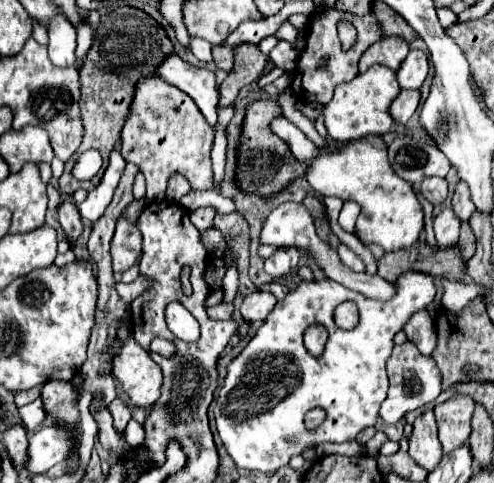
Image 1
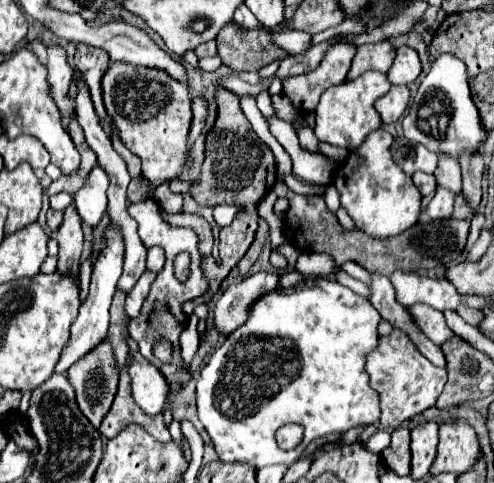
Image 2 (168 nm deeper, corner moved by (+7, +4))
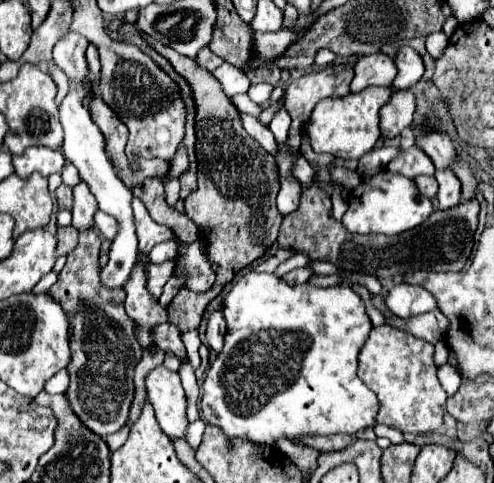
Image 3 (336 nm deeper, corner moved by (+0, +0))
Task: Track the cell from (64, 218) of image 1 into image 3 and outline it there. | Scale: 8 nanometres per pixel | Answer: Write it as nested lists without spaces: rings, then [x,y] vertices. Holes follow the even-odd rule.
[[[91,229],[79,235],[77,249],[67,257],[57,283],[47,291],[55,299],[69,321],[69,349],[71,361],[67,399],[71,411],[81,419],[81,423],[99,437],[107,437],[125,427],[135,395],[133,371],[139,363],[143,351],[135,337],[133,319],[125,313],[125,289],[123,287],[103,287],[99,273],[99,235]]]

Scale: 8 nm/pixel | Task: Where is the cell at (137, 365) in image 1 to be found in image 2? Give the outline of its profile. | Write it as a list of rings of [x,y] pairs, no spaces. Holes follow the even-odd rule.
[[[130,335],[126,337],[126,343],[128,343],[128,353],[132,357],[132,363],[128,367],[130,379],[132,379],[130,381],[132,397],[146,413],[160,413],[164,399],[168,395],[164,377],[160,375],[156,365],[152,365],[148,359],[140,355],[138,345]]]

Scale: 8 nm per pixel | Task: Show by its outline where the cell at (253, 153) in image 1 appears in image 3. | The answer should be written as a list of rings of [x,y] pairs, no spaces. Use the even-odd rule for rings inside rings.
[[[141,33],[141,37],[159,55],[163,55],[173,65],[173,69],[191,85],[195,99],[195,153],[199,187],[185,199],[185,215],[199,227],[217,279],[213,287],[205,293],[181,289],[167,307],[169,321],[175,323],[179,331],[189,331],[199,327],[205,307],[235,277],[235,273],[239,273],[255,259],[263,257],[267,249],[277,241],[279,227],[283,221],[283,215],[277,211],[275,205],[275,197],[279,191],[279,175],[271,155],[241,127],[239,111],[223,93],[219,81],[209,71],[199,67],[193,59],[179,55],[175,49],[151,39],[145,33]]]

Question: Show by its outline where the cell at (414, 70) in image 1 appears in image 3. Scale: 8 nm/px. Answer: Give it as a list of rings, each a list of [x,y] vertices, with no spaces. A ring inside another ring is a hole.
[[[401,45],[397,49],[395,65],[397,65],[397,77],[395,77],[393,85],[397,89],[409,89],[423,75],[423,61],[409,45]]]

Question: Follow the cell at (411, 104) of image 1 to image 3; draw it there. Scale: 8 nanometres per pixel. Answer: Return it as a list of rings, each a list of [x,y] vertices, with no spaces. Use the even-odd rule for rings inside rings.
[[[405,89],[391,95],[391,99],[381,107],[381,135],[385,139],[397,137],[405,127],[413,125],[415,115],[415,95]]]

